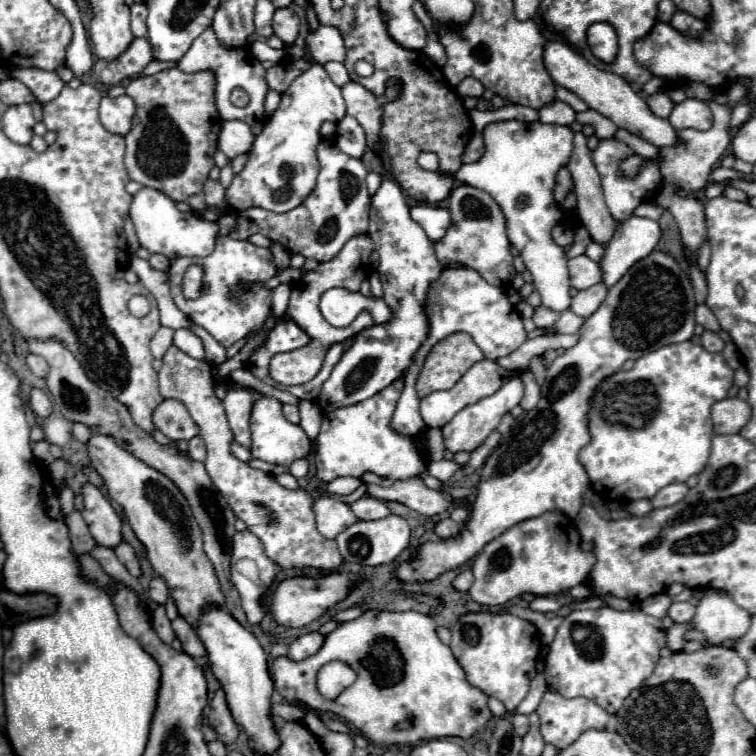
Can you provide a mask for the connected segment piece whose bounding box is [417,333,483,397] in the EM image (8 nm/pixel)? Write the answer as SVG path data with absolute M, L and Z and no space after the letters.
M453 333L439 341L421 367L421 375L417 379L419 397L433 391L451 389L463 377L463 373L481 359L481 349L473 343L471 335Z

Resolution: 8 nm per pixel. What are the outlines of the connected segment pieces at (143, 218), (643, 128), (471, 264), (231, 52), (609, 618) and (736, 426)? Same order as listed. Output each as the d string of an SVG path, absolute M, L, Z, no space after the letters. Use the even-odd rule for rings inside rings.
M143 187L133 195L129 215L135 225L141 247L145 247L149 253L163 253L169 259L205 257L215 247L215 235L219 231L217 221L205 221L195 213L181 213L175 201L171 201L165 193L153 187Z
M549 41L545 47L545 53L543 53L543 61L545 61L549 75L553 77L553 81L557 85L579 95L591 109L595 109L597 113L611 119L619 129L625 129L625 131L653 143L655 147L677 147L681 143L679 133L671 127L671 123L667 119L657 117L649 109L645 99L639 93L635 93L623 77L597 69L587 59L583 59L575 49L571 49L571 45L561 43L561 41Z
M457 185L449 195L449 211L451 211L451 227L447 235L435 243L437 259L443 265L463 265L481 273L481 277L501 289L511 285L511 277L515 273L511 243L505 233L505 217L493 197L481 189L471 185Z
M205 29L189 47L189 51L183 55L183 59L177 65L181 71L185 73L195 73L195 71L205 71L211 69L217 77L217 89L215 89L215 101L217 101L217 109L221 113L221 119L238 119L249 123L253 127L255 133L261 131L261 127L265 125L267 117L263 113L263 101L267 95L267 83L265 83L265 69L261 67L261 63L247 53L247 49L239 47L239 49L227 49L221 47L219 41L215 39L213 29ZM231 87L243 87L249 95L249 103L244 108L239 108L229 101L231 95Z
M603 607L571 611L557 627L557 635L549 645L549 653L545 657L545 679L549 689L565 697L587 697L601 705L607 713L615 715L623 701L629 697L629 693L641 687L641 683L653 673L653 667L659 661L661 647L665 647L665 629L661 621L643 613L641 609L617 611L611 607Z
M721 399L711 407L713 431L715 433L739 433L739 429L749 421L751 409L741 399Z

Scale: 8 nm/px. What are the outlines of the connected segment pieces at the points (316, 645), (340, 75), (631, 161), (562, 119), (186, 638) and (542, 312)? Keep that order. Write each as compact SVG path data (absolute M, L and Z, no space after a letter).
M307 633L307 635L297 637L297 639L289 645L287 659L291 659L291 661L303 661L303 659L315 655L315 653L321 649L323 639L325 639L325 637L319 635L319 633Z
M325 63L323 67L325 67L325 71L327 71L329 77L331 77L331 81L333 81L337 87L343 87L343 85L349 81L349 73L347 73L347 69L345 69L343 63Z
M633 155L633 157L629 157L627 161L623 161L621 163L621 169L623 169L623 173L625 175L633 175L633 173L637 173L639 171L639 167L645 163L645 159L643 157L639 157L639 155Z
M551 101L539 109L539 121L553 125L571 125L575 121L575 111L563 101Z
M177 617L177 619L173 621L173 631L175 631L175 635L179 637L185 653L189 653L191 657L203 657L203 655L207 655L201 639L197 637L197 631L195 631L193 625L189 625L183 617Z
M539 305L535 309L535 313L533 313L533 323L537 327L551 327L557 319L559 319L559 313L555 313L555 311L551 311L551 309L543 307L543 305Z

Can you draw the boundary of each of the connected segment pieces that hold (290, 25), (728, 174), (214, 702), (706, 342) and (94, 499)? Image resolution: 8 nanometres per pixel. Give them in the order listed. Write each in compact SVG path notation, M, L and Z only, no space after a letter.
M285 7L285 9L277 9L273 15L273 31L275 35L287 45L291 47L299 35L299 17L293 9Z
M717 167L712 172L712 180L720 180L721 182L726 179L740 179L742 173L735 171L734 169L728 169L724 167Z
M219 689L215 693L215 697L209 703L209 715L207 715L209 725L219 733L219 741L223 741L225 745L229 745L231 741L237 739L239 735L239 725L235 723L227 701L225 701L225 693Z
M703 333L701 335L701 345L707 349L707 351L713 351L713 353L719 353L723 351L723 339L717 335L717 333Z
M83 485L83 519L91 529L93 539L99 545L115 547L121 541L121 519L111 507L111 503L103 497L103 493L91 485Z

